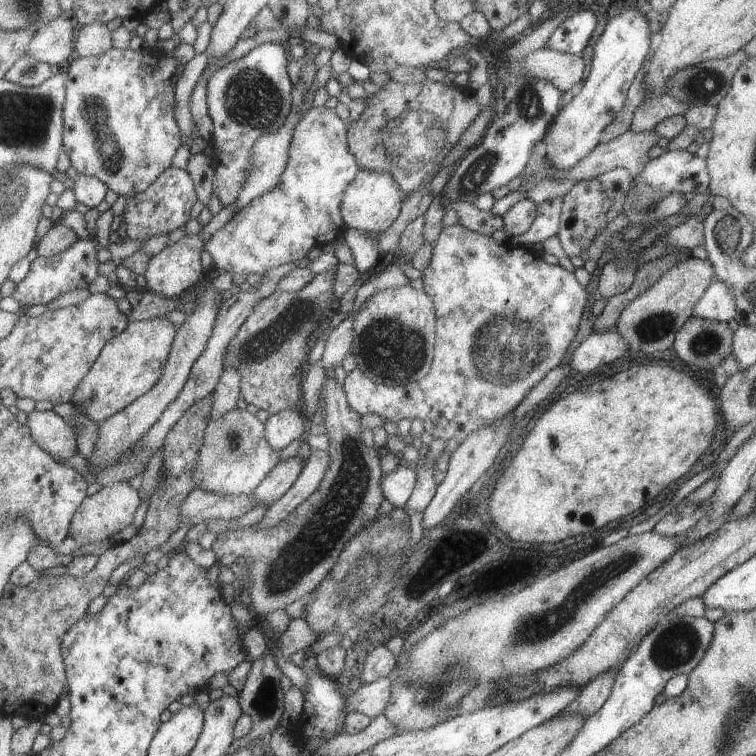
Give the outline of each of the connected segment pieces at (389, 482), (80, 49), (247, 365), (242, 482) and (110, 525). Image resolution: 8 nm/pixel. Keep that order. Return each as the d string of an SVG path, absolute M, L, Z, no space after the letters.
M399 465L397 469L382 476L381 489L385 499L393 507L404 508L412 496L417 476L414 469Z
M92 22L80 28L76 36L76 52L82 58L89 57L92 54L108 52L113 48L111 32L106 24L101 22Z
M332 266L326 272L314 275L314 278L305 284L300 290L286 292L276 290L268 298L264 298L254 306L248 318L238 328L234 338L230 340L224 356L224 368L235 368L241 378L241 397L247 404L254 404L256 408L266 410L270 415L280 412L280 410L294 408L300 402L300 382L304 380L304 374L308 368L308 346L310 346L310 336L316 334L318 322L324 320L320 318L324 310L328 308L328 298L332 304L334 298L334 280L336 280L337 266Z
M246 409L230 410L224 416L208 421L204 444L194 468L194 484L222 496L251 494L283 460L281 455L281 451L274 450L266 442L265 424L256 415Z
M118 482L112 486L103 486L100 491L89 496L81 504L80 510L74 513L72 523L69 527L69 536L73 538L79 546L84 544L96 544L102 540L112 540L116 532L132 524L134 512L140 506L140 494L127 482Z

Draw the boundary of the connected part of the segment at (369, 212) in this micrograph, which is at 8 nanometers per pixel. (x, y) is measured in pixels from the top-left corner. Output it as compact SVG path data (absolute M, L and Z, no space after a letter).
M360 166L355 182L346 188L341 202L341 216L347 228L364 233L386 232L400 218L402 196L396 180L390 172L370 172Z

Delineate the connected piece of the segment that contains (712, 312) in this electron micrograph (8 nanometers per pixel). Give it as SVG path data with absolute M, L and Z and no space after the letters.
M714 280L709 290L698 300L693 316L728 323L738 315L736 304L737 300L734 298L732 288L724 282Z

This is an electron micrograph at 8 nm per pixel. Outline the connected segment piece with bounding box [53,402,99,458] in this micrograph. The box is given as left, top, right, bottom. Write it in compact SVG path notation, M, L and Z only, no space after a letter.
M71 402L54 405L53 411L65 417L76 429L78 453L84 458L90 458L98 440L99 424L84 416Z

